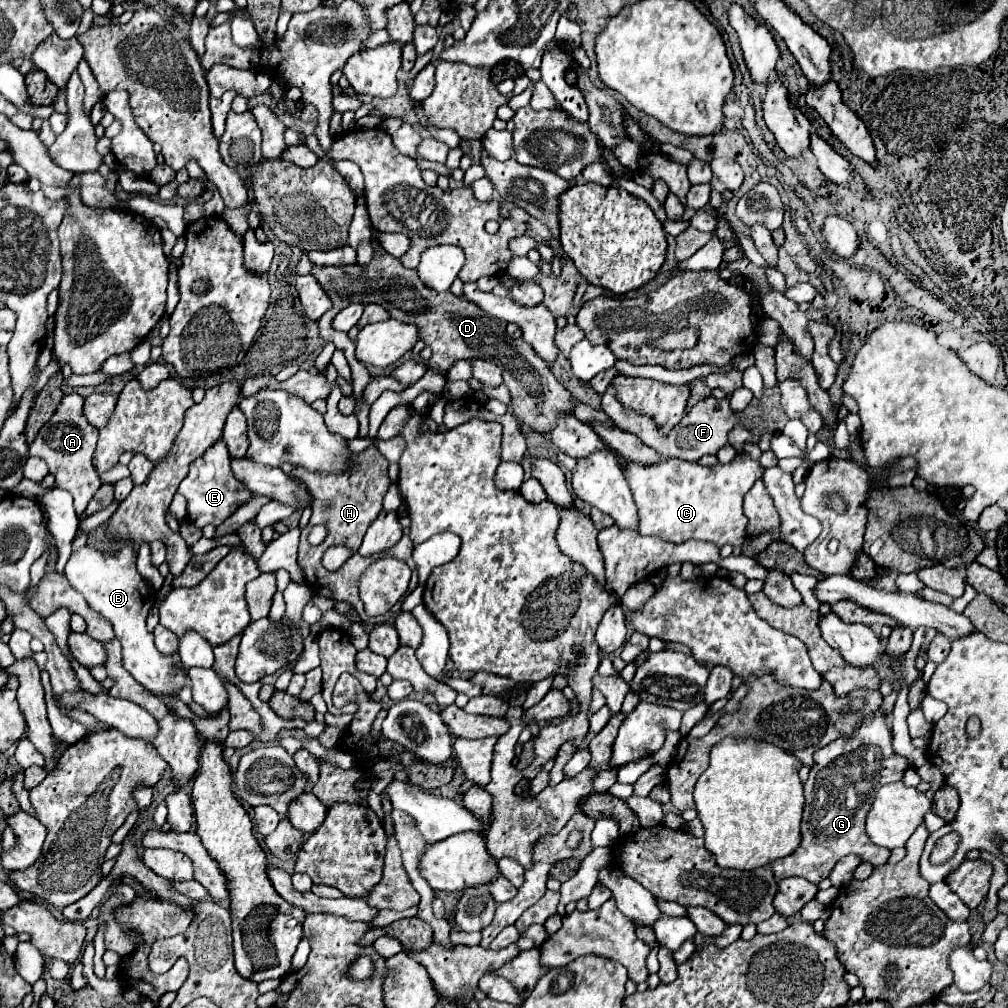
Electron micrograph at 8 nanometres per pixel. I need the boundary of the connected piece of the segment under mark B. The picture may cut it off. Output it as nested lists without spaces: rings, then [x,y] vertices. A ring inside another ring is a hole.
[[[124,543],[116,551],[106,551],[84,545],[82,549],[72,551],[64,573],[68,583],[84,595],[88,605],[112,623],[114,635],[122,643],[124,669],[152,695],[178,697],[178,691],[186,685],[186,675],[182,673],[180,655],[162,655],[154,645],[154,635],[146,629],[146,617],[154,605],[156,593],[136,569],[136,547]]]

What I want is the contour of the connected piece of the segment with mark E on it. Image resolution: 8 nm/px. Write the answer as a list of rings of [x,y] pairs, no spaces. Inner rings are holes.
[[[216,441],[204,455],[192,461],[190,473],[182,479],[178,493],[186,497],[188,521],[200,529],[206,525],[224,523],[238,509],[238,505],[252,497],[252,493],[248,489],[240,489],[240,483],[234,479],[230,469],[230,453],[222,441]]]

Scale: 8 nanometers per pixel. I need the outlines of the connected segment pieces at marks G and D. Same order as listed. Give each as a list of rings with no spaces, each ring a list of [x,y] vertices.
[[[880,711],[866,719],[852,737],[854,739],[848,741],[836,739],[832,745],[826,745],[814,753],[814,765],[808,781],[804,783],[806,803],[800,825],[802,841],[794,853],[772,863],[772,871],[778,881],[786,877],[804,877],[818,885],[830,875],[836,861],[848,853],[854,853],[862,859],[868,857],[866,861],[874,867],[886,863],[890,851],[872,845],[864,829],[866,815],[876,789],[880,789],[880,785],[900,781],[908,769],[908,763],[904,757],[894,753],[892,733],[888,729],[886,715]]]
[[[374,253],[372,261],[368,265],[328,265],[318,267],[312,265],[310,275],[316,277],[316,281],[322,285],[322,289],[332,299],[332,309],[318,321],[320,337],[324,341],[332,341],[337,349],[341,349],[352,371],[352,397],[356,401],[354,414],[359,421],[359,438],[365,438],[369,432],[369,405],[362,399],[364,387],[371,381],[366,367],[355,357],[355,344],[343,332],[334,333],[332,323],[336,313],[340,313],[344,307],[348,307],[352,301],[368,301],[382,305],[388,309],[392,319],[414,323],[420,327],[420,339],[432,349],[430,367],[446,373],[456,361],[460,359],[486,359],[502,369],[504,385],[510,391],[510,405],[512,413],[520,423],[528,423],[538,433],[550,433],[554,427],[556,415],[560,411],[572,411],[574,403],[570,393],[556,381],[550,367],[536,355],[536,351],[524,341],[524,339],[510,339],[504,331],[504,325],[492,317],[488,317],[478,305],[452,295],[450,291],[438,293],[434,289],[428,289],[422,285],[422,281],[416,275],[416,269],[402,267],[400,259],[388,255],[388,253]]]

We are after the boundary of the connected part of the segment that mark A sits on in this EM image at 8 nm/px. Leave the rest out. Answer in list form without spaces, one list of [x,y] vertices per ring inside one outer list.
[[[76,393],[64,395],[56,413],[52,415],[52,419],[48,423],[44,423],[38,437],[28,447],[28,455],[40,457],[48,463],[50,473],[56,477],[56,487],[70,491],[70,495],[74,497],[74,511],[78,517],[84,515],[88,501],[92,499],[94,491],[102,485],[98,473],[92,467],[92,453],[96,447],[98,429],[88,425],[86,417],[82,413],[82,407],[84,407],[84,397],[80,397]]]

